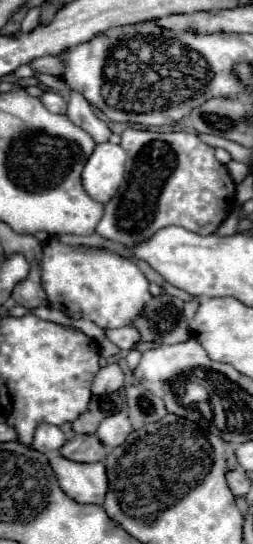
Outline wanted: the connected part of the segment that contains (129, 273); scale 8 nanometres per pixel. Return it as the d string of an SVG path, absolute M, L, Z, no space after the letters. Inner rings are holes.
M49 241L43 247L41 285L53 309L73 319L93 321L101 329L133 325L135 315L143 311L147 299L153 299L147 277L129 259L107 249L79 249L57 241Z

